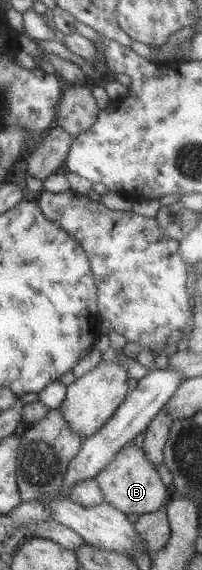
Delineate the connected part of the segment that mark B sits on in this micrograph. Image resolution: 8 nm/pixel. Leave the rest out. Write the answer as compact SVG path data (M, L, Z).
M133 442L125 444L116 458L95 479L104 493L105 501L126 515L154 513L159 508L166 507L173 496L168 493L168 487L160 479L156 466L149 461L143 448L135 447Z

